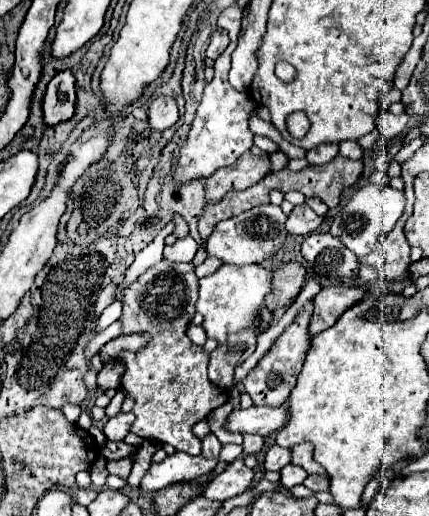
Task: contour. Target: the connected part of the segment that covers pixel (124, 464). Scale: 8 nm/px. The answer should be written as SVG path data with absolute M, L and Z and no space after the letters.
M123 457L123 459L117 459L117 461L107 461L107 469L109 469L109 473L127 479L131 475L131 469L133 469L133 459Z

